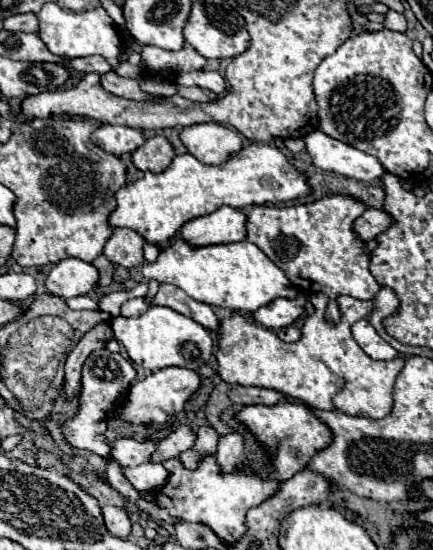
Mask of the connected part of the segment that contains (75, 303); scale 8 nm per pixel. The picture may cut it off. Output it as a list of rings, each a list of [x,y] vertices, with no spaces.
[[[84,295],[84,297],[70,297],[70,299],[66,299],[66,305],[70,309],[98,309],[98,303],[94,299],[90,299],[88,295]]]

